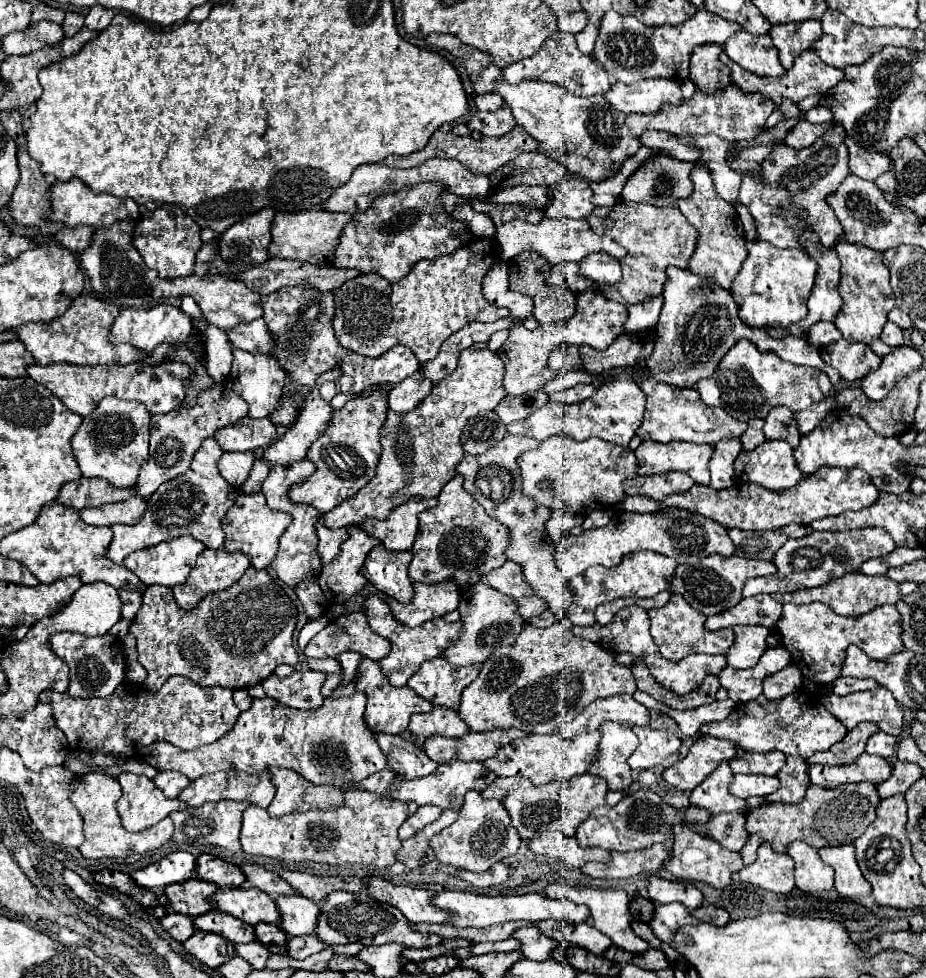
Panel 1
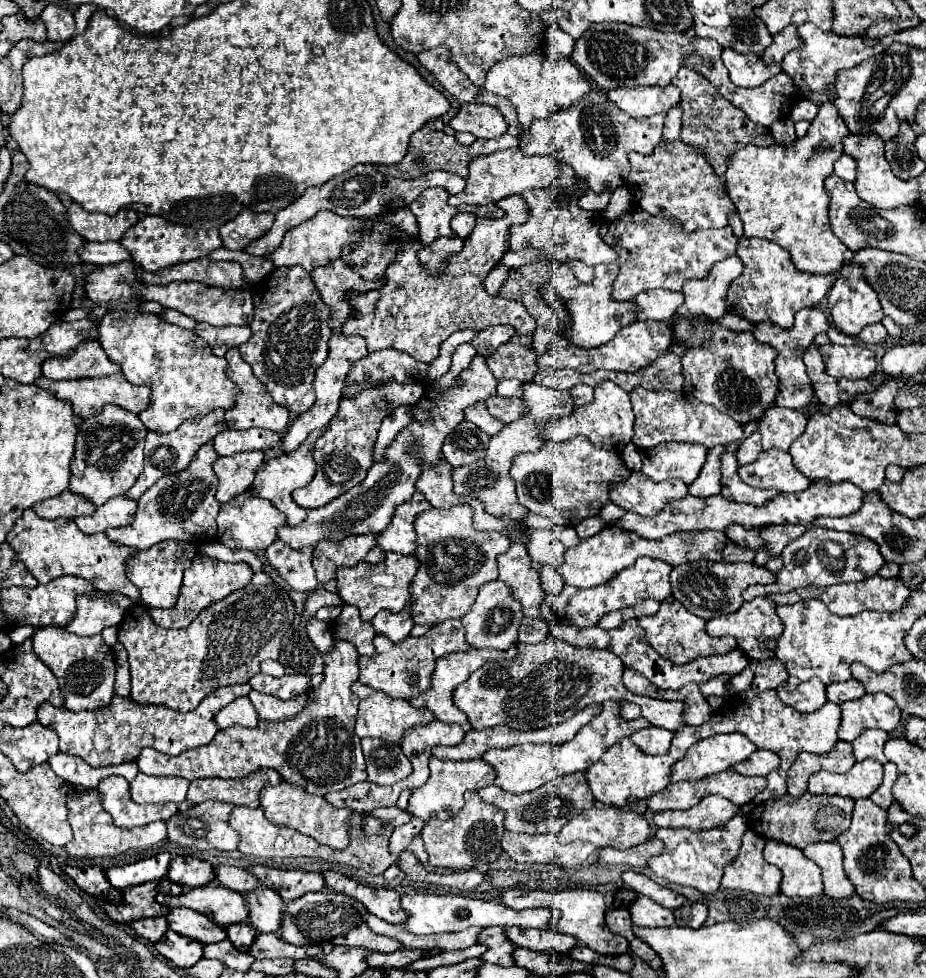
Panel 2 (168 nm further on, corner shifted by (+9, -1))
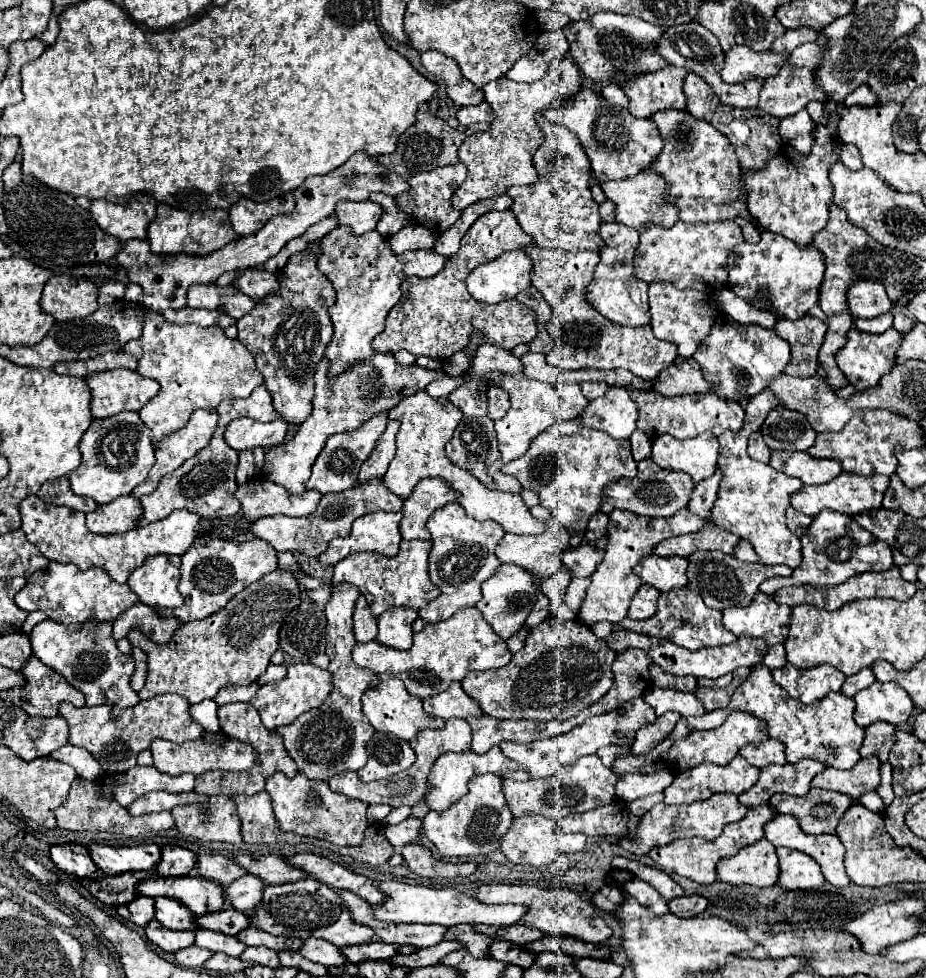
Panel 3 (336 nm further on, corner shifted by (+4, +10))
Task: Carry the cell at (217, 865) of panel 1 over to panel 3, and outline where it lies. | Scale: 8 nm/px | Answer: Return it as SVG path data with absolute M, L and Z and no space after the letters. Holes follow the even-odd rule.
M161 846L161 860L155 866L157 876L185 876L195 868L195 854L181 846Z

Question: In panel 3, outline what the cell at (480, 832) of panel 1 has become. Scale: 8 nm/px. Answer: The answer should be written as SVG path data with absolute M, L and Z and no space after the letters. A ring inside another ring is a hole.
M481 774L469 780L469 792L457 800L449 810L435 812L431 810L423 818L425 836L437 846L443 858L453 856L479 856L489 854L499 848L499 838L509 830L513 814L505 804L505 796L501 790L503 780L495 774Z

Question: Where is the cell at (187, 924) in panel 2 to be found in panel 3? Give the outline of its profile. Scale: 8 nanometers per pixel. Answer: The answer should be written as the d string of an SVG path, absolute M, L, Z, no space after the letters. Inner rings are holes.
M157 898L155 900L155 920L159 920L169 930L195 930L193 928L193 914L185 912L175 900Z

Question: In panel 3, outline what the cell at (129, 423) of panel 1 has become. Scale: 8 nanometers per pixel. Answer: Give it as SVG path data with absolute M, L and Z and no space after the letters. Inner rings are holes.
M121 412L105 420L93 420L79 442L79 450L83 460L79 468L69 474L71 490L79 496L93 498L97 504L109 504L119 496L131 494L137 484L145 482L155 464L149 428L141 424L137 412Z

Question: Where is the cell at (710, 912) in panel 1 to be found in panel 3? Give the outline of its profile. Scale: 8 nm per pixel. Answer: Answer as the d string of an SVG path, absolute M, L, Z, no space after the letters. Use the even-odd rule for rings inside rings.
M681 896L669 900L669 912L677 918L693 918L707 908L707 900L703 896Z

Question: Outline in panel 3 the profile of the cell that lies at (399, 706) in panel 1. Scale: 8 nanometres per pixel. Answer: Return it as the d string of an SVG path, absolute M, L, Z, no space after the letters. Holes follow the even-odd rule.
M379 676L379 680L381 682L363 696L363 714L369 718L369 722L373 724L373 728L377 732L393 734L401 740L411 742L425 728L443 728L445 726L445 720L431 718L423 712L423 700L417 696L409 696L409 692L401 684L401 680L397 680L395 676Z

